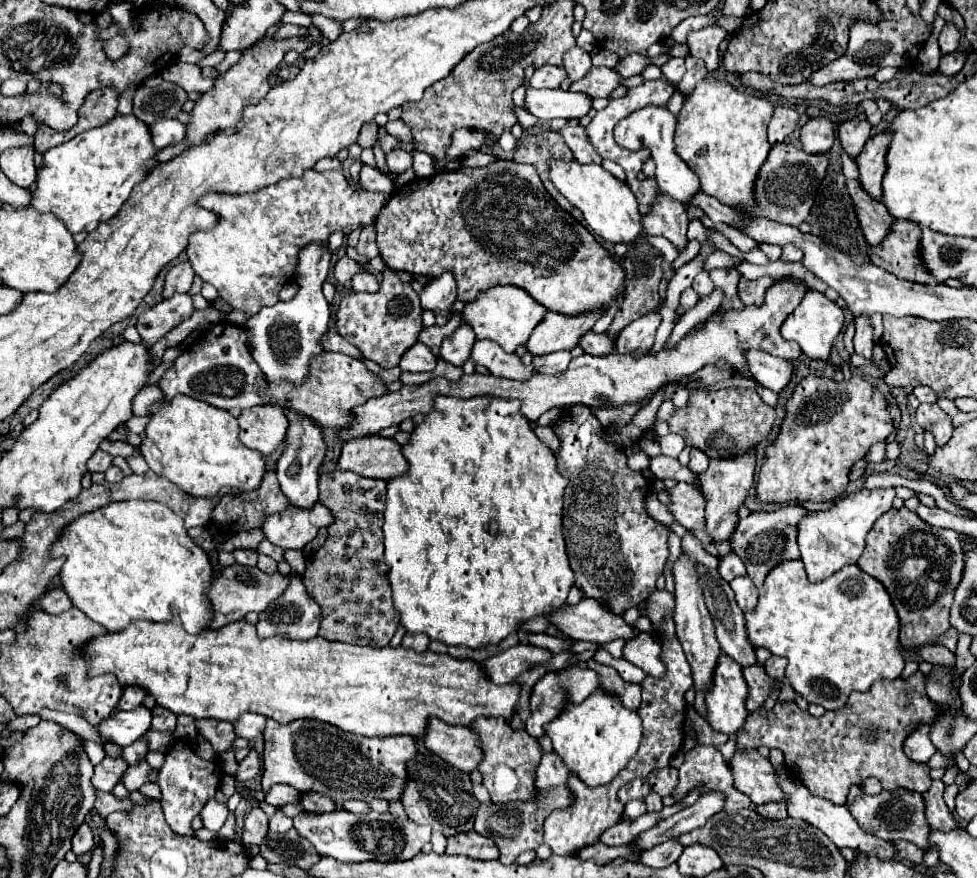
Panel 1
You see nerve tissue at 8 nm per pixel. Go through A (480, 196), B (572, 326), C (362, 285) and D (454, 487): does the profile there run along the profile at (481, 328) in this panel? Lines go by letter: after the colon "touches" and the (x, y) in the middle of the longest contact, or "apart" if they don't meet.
A: touches (516, 286)
B: touches (536, 327)
C: apart
D: apart

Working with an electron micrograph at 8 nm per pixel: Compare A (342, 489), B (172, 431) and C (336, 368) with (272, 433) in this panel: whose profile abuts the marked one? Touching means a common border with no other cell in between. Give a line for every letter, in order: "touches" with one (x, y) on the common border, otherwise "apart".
A: apart
B: touches (245, 444)
C: touches (277, 405)

